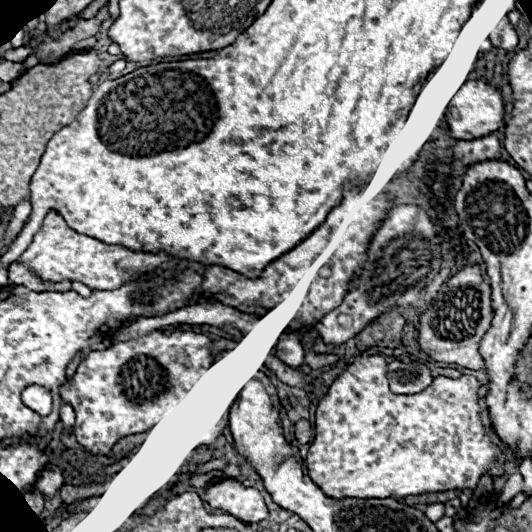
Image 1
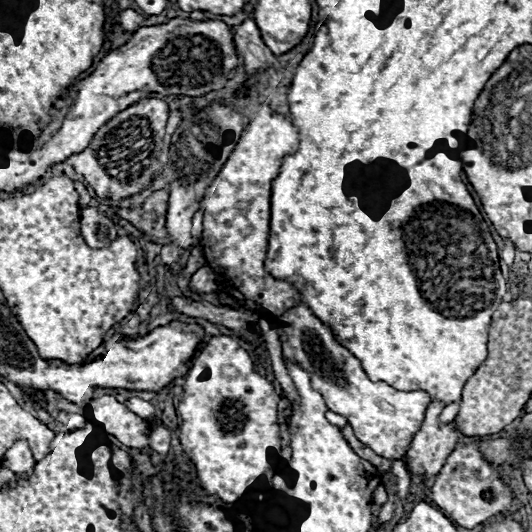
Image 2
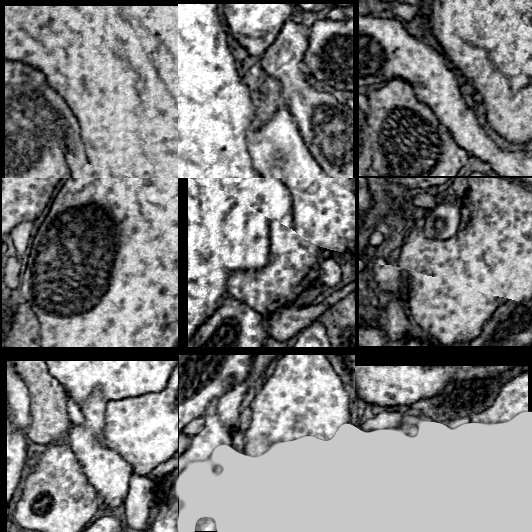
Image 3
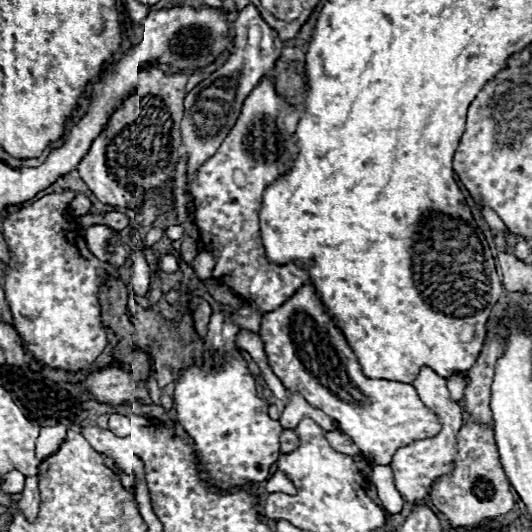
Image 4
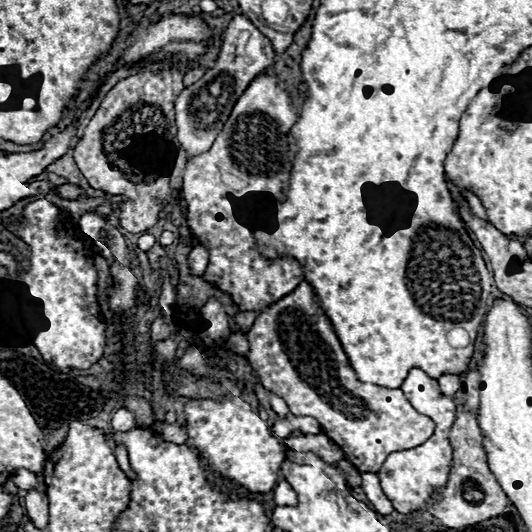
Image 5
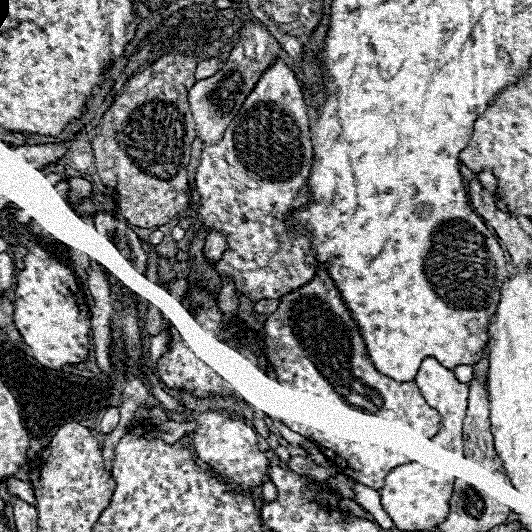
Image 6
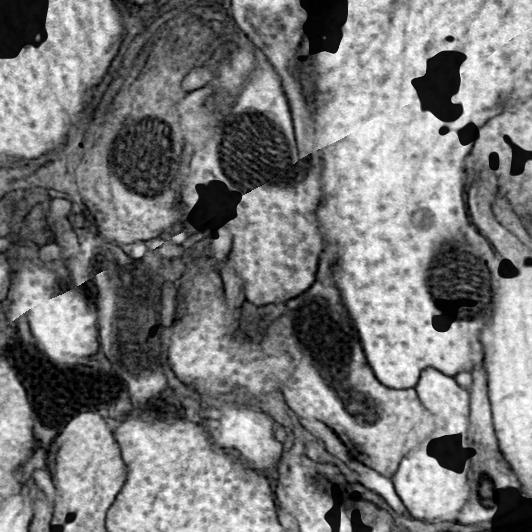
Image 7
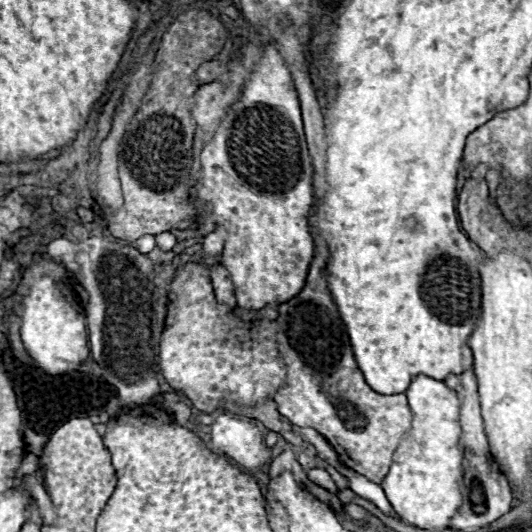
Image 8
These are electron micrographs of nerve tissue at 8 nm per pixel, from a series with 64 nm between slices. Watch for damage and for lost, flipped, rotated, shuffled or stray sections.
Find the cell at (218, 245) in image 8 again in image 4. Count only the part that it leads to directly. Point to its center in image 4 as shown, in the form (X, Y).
(203, 265)

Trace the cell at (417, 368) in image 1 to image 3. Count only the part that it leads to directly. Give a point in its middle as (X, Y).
(442, 222)

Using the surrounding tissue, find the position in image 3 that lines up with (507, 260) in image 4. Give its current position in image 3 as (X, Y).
(15, 259)

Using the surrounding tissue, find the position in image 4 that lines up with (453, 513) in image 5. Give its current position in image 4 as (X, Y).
(461, 508)

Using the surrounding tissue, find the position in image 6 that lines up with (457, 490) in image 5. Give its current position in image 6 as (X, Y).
(460, 502)

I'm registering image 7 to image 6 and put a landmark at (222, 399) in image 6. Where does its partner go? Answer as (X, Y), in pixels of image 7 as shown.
(237, 384)

